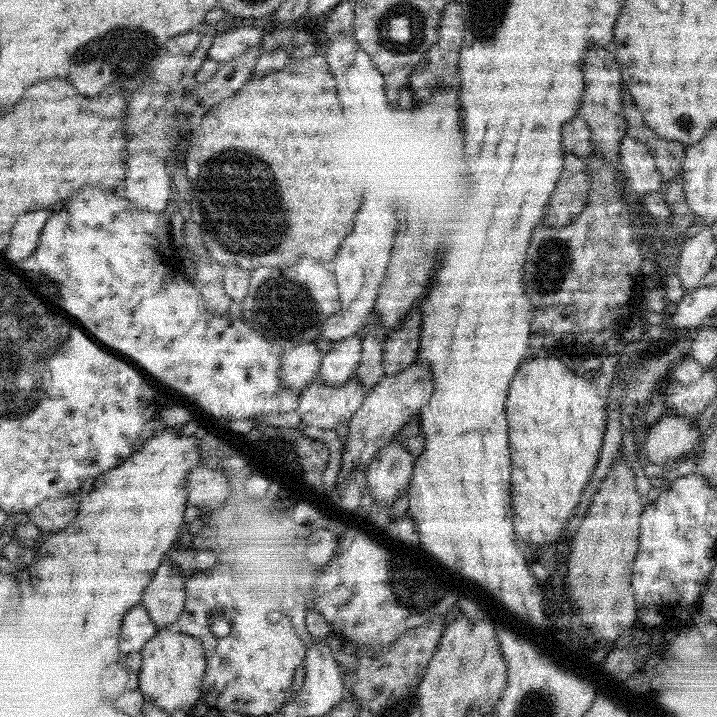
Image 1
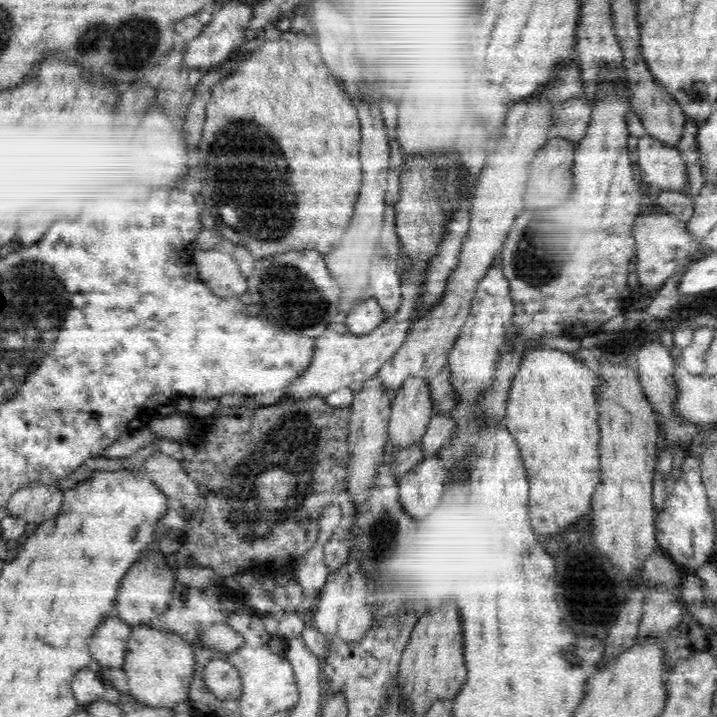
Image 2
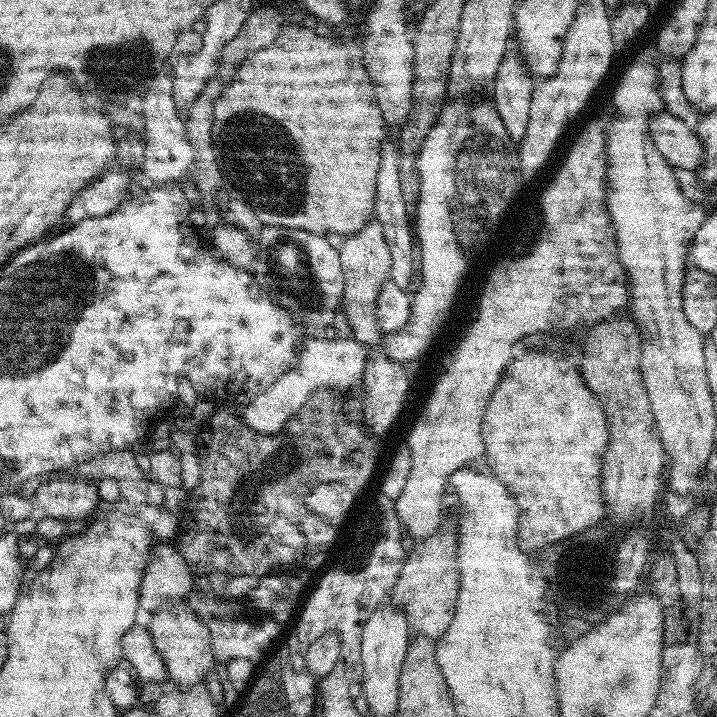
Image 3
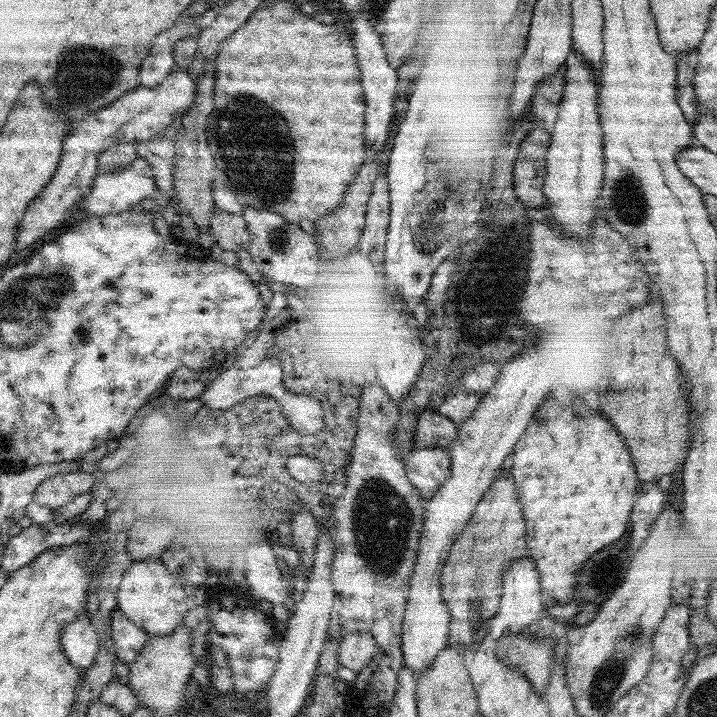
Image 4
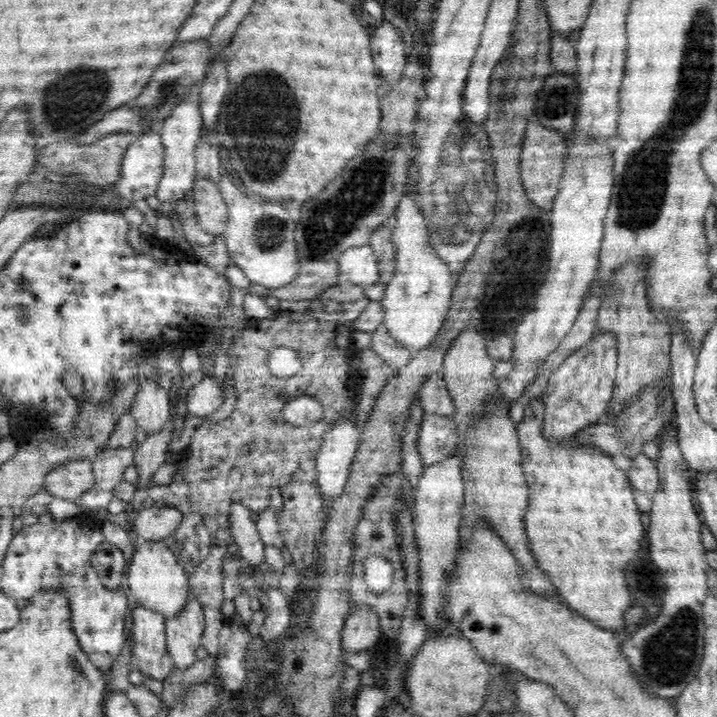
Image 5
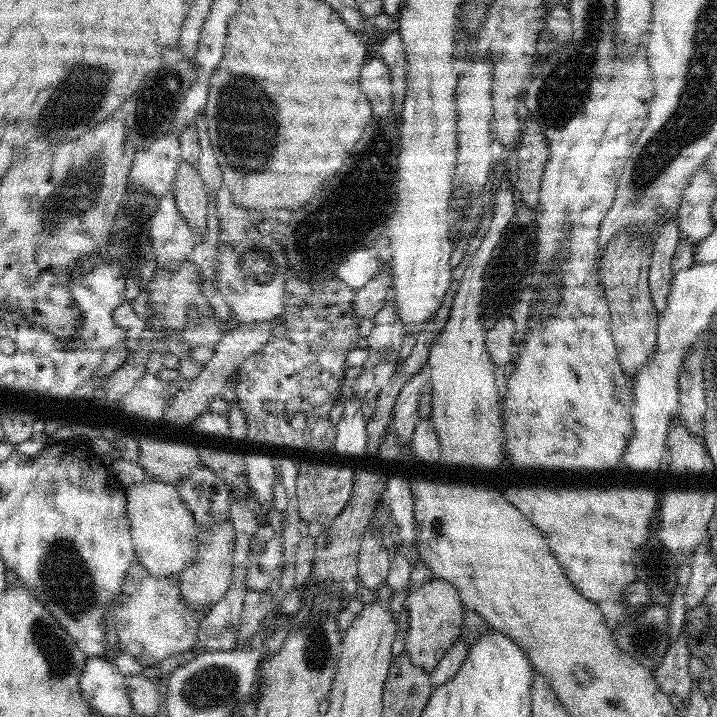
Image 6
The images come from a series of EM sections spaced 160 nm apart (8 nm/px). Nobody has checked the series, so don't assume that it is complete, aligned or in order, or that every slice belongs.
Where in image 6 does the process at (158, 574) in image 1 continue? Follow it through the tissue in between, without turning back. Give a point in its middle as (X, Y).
(168, 450)

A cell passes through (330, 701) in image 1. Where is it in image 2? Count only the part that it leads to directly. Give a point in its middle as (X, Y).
(308, 710)

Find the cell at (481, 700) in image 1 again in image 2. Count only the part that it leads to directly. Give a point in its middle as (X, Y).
(432, 665)

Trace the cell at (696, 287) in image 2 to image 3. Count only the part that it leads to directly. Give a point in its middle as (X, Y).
(716, 250)

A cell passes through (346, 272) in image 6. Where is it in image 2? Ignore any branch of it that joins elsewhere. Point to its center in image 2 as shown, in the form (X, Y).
(366, 318)

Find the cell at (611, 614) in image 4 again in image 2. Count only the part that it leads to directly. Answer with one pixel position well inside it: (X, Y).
(628, 694)

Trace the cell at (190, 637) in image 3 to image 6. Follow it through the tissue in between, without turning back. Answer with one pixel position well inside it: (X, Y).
(163, 529)

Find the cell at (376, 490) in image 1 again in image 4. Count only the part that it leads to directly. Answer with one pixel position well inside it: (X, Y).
(399, 352)

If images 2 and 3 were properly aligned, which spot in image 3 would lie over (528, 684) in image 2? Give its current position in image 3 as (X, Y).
(509, 658)

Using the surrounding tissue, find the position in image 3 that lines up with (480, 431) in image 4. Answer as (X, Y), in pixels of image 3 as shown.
(447, 403)

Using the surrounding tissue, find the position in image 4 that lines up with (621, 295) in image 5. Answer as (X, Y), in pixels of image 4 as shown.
(634, 285)

